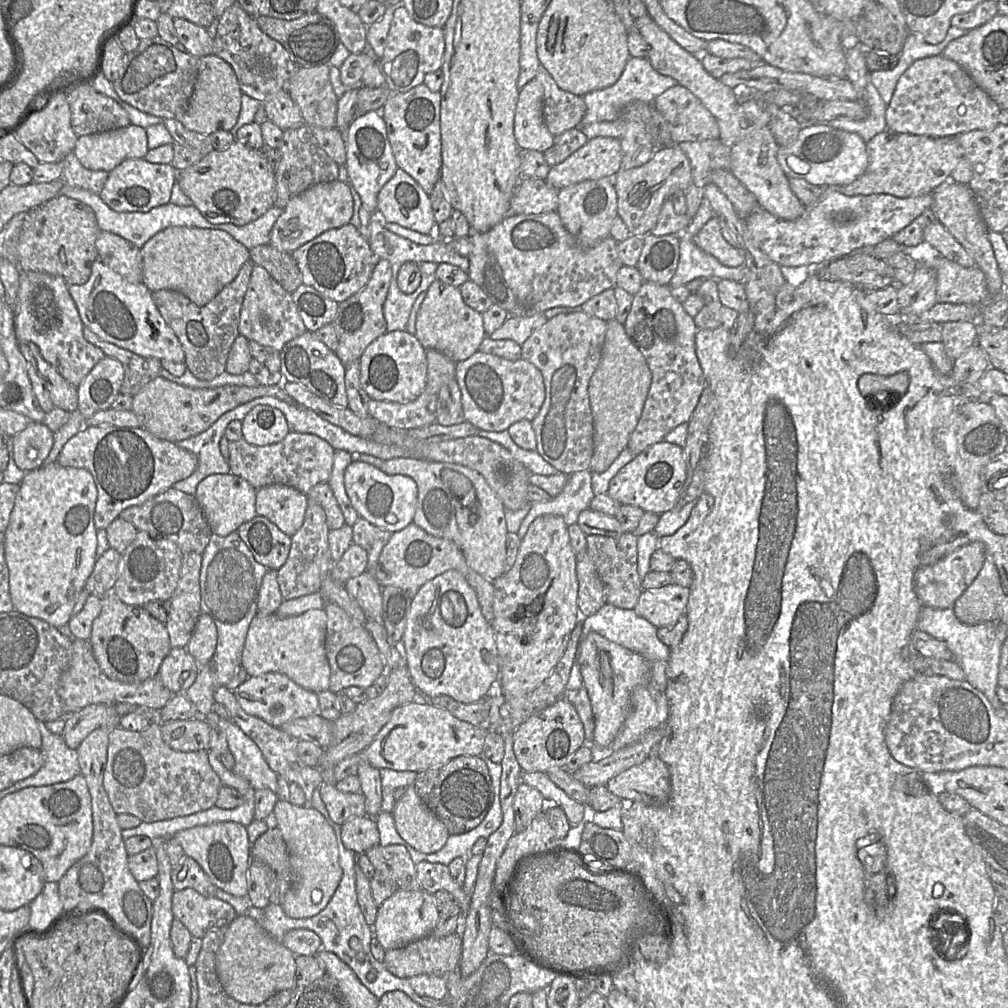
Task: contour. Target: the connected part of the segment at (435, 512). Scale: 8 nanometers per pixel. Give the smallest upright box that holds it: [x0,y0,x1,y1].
[380,457,508,581]

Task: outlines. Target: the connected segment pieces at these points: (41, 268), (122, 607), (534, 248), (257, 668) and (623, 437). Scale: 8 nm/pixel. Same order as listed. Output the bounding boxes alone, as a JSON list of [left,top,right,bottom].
[[18,194,101,285],[89,592,172,684],[443,212,623,313],[240,608,331,694],[588,319,650,473]]

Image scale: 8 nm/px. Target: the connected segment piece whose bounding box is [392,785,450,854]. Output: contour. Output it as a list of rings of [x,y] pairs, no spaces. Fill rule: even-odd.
[[[414,785],[406,787],[404,795],[395,801],[392,816],[399,835],[419,852],[431,854],[439,851],[450,836],[443,822],[420,799]]]

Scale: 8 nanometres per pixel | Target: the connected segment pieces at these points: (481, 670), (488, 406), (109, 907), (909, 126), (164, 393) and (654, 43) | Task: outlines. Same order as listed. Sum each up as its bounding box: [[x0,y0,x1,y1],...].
[[402,570,499,704],[456,350,545,431],[57,728,153,951],[885,55,1001,137],[132,376,294,443],[633,14,806,220]]

